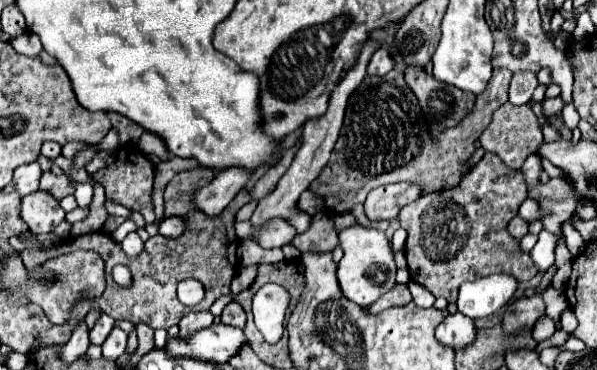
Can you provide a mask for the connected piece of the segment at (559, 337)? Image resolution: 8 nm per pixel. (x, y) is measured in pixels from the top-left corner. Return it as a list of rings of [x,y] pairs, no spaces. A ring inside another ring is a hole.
[[[563,329],[557,330],[552,337],[540,342],[537,345],[535,351],[540,353],[543,349],[551,346],[562,346],[566,342],[566,339],[568,339],[568,336],[569,334],[566,333]]]

